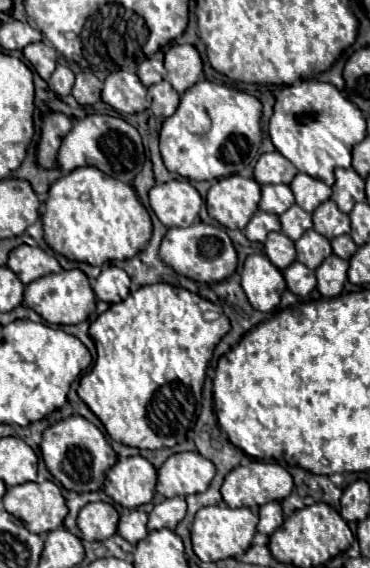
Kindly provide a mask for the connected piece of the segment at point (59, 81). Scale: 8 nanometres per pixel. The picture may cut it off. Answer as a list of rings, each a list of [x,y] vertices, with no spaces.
[[[57,66],[57,70],[53,72],[53,76],[47,80],[49,88],[57,94],[57,96],[69,96],[71,88],[75,82],[75,74],[67,68],[67,66]]]

